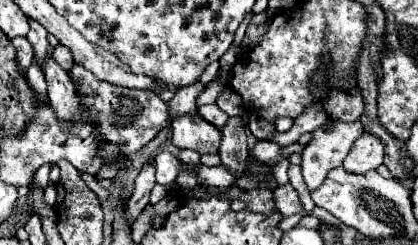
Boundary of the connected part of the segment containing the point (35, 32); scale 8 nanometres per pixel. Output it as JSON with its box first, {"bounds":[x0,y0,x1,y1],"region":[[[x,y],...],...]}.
{"bounds":[27,20,53,66],"region":[[[29,20],[29,34],[27,34],[27,40],[31,42],[31,46],[33,46],[33,50],[35,50],[35,56],[37,56],[37,60],[39,60],[39,66],[41,66],[41,60],[45,60],[45,52],[53,52],[53,48],[49,46],[49,42],[47,42],[47,30],[41,26],[41,24],[37,24],[35,20]]]}

